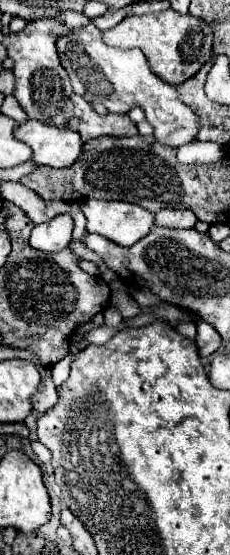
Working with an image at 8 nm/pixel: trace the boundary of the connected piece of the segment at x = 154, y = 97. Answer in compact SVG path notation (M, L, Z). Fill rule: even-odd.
M91 23L87 27L83 27L83 29L73 29L73 33L67 35L67 37L61 37L57 41L57 49L59 49L61 65L67 69L69 77L71 77L73 91L77 95L81 95L85 101L89 101L89 103L101 103L111 113L128 113L133 107L139 106L145 111L147 121L155 129L153 137L159 143L163 143L163 145L181 147L181 145L185 145L185 143L189 143L189 141L195 139L195 133L197 133L197 115L189 107L185 107L185 103L179 101L175 85L169 85L169 83L161 81L157 75L151 73L151 69L149 69L149 65L145 61L145 55L139 49L121 51L121 49L107 47L101 41L101 31L95 25L91 25Z

